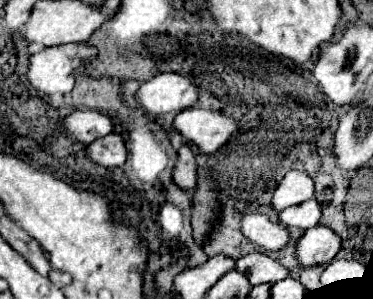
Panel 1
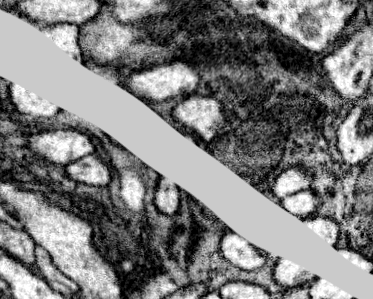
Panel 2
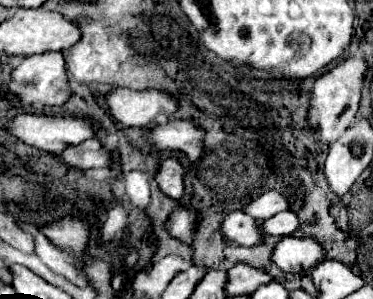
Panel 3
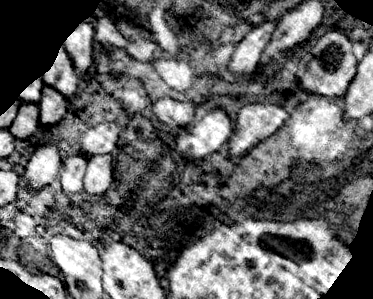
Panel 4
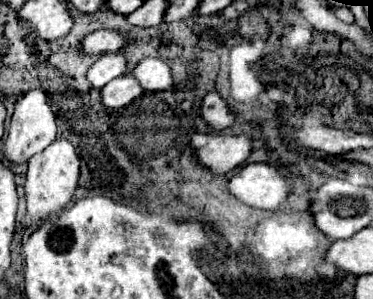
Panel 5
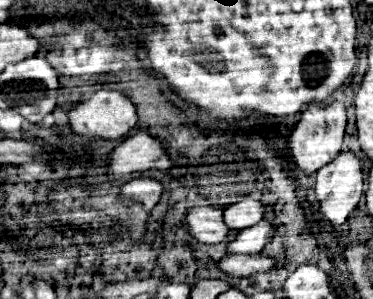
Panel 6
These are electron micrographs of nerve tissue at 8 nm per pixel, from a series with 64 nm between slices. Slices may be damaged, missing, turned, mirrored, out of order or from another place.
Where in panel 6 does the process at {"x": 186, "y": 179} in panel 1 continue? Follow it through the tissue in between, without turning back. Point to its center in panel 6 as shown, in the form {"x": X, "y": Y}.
{"x": 148, "y": 191}

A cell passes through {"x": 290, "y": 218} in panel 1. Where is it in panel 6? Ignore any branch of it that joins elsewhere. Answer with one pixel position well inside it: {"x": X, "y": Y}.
{"x": 252, "y": 240}

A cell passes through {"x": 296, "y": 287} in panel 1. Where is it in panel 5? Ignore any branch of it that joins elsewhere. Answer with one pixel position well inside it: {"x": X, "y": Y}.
{"x": 124, "y": 2}

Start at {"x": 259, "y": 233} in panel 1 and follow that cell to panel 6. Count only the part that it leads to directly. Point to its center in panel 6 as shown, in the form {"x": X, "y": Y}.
{"x": 206, "y": 224}

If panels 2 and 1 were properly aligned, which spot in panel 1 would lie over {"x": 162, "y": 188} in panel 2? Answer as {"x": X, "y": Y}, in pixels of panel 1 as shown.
{"x": 173, "y": 168}

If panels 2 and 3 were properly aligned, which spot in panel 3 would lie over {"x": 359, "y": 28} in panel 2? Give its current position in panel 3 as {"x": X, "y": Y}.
{"x": 352, "y": 41}

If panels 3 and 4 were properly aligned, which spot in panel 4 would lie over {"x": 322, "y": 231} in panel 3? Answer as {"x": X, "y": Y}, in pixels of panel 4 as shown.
{"x": 41, "y": 212}

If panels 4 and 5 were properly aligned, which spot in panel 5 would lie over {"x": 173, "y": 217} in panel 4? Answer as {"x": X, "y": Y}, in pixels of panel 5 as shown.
{"x": 125, "y": 180}

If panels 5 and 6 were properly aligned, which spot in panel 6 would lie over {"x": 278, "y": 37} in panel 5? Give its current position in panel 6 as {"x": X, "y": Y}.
{"x": 91, "y": 259}

